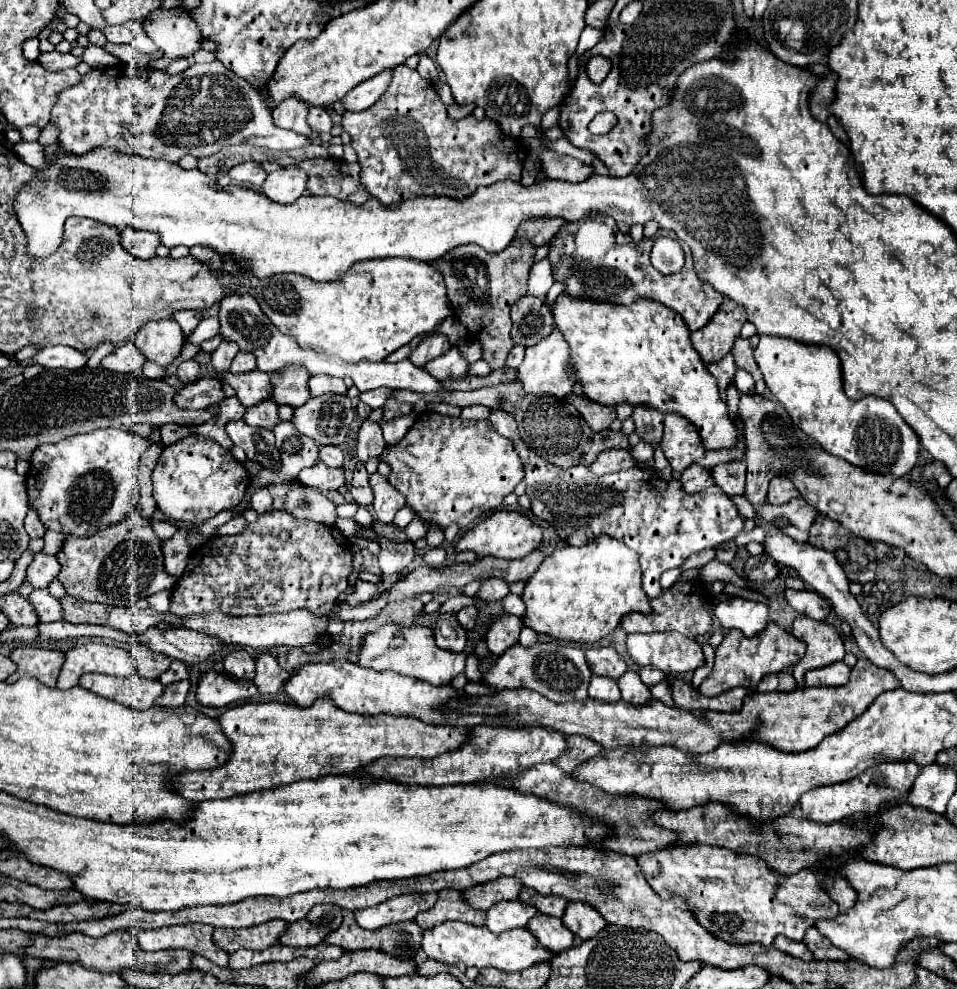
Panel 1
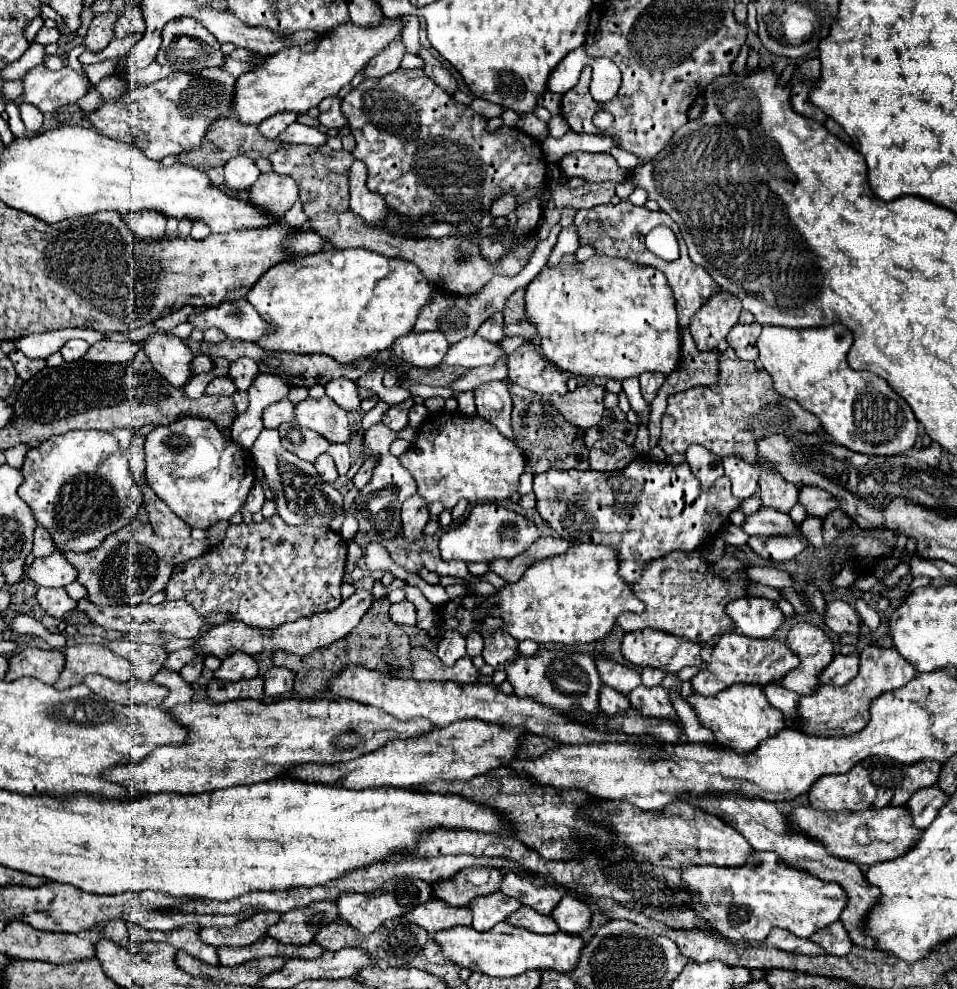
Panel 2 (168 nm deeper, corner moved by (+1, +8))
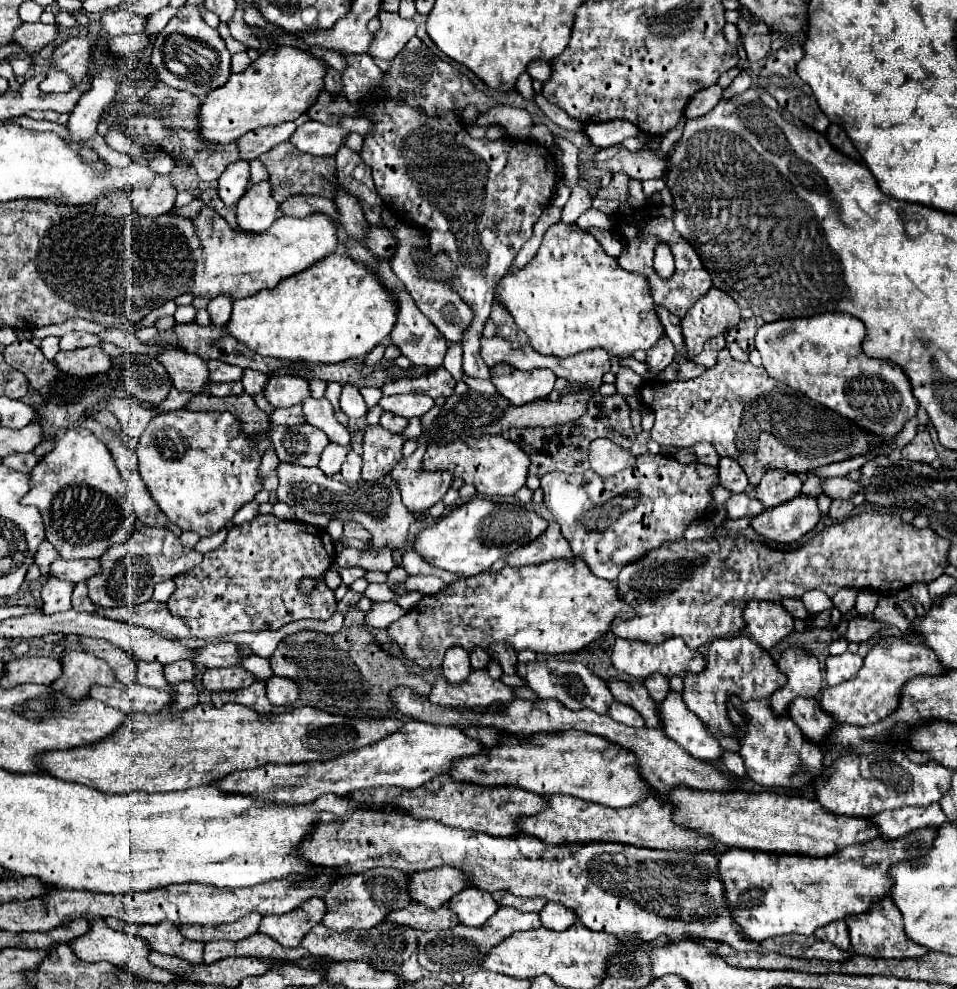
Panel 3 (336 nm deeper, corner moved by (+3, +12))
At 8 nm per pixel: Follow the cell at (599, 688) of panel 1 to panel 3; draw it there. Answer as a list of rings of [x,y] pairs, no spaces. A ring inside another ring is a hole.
[[[614,701],[610,705],[610,713],[608,713],[612,719],[616,719],[618,723],[626,723],[628,727],[642,727],[644,725],[644,719],[642,715],[638,715],[638,711],[634,711],[632,707],[626,707],[618,701]]]

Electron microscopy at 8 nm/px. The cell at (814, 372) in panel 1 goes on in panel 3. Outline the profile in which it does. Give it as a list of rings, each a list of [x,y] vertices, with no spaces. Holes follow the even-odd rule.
[[[822,313],[764,323],[756,333],[756,349],[772,379],[796,387],[810,399],[852,419],[862,429],[890,439],[916,415],[918,401],[912,395],[908,375],[902,367],[864,355],[864,339],[866,329],[860,319],[848,313]]]

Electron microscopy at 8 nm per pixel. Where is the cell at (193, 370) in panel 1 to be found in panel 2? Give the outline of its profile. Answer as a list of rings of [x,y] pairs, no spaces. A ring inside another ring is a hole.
[[[196,355],[194,361],[192,361],[192,373],[198,375],[202,371],[210,371],[212,367],[212,359],[208,355]]]

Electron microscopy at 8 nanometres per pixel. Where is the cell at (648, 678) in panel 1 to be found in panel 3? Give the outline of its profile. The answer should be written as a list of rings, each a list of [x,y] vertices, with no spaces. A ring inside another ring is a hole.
[[[650,675],[650,679],[646,679],[644,685],[646,685],[648,693],[652,695],[652,699],[654,699],[656,703],[660,703],[660,701],[668,695],[668,691],[670,691],[668,679],[662,677],[662,675]]]

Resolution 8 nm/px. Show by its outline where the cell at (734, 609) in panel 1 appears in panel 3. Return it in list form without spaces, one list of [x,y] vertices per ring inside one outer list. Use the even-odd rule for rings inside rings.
[[[750,601],[744,609],[746,631],[762,649],[772,649],[794,631],[794,617],[774,601]]]

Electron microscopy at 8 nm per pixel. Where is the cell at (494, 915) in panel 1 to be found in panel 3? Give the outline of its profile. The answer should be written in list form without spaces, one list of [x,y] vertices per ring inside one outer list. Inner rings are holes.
[[[466,887],[448,901],[448,909],[456,913],[460,923],[466,927],[482,927],[488,917],[498,911],[498,907],[500,905],[492,899],[490,893],[474,887]]]

